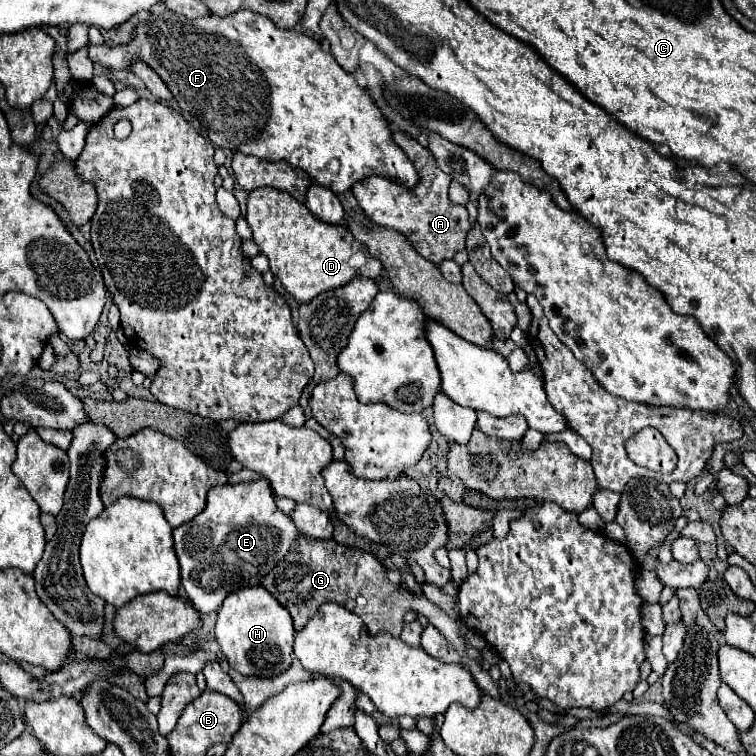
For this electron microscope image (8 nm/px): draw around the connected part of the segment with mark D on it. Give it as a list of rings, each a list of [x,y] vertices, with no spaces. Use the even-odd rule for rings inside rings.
[[[259,187],[251,191],[245,219],[253,231],[259,251],[269,257],[273,275],[279,277],[281,285],[299,303],[309,303],[323,291],[343,287],[356,275],[375,279],[383,269],[381,261],[371,257],[363,249],[365,245],[359,243],[343,223],[331,225],[319,221],[301,201],[285,191],[273,187]]]

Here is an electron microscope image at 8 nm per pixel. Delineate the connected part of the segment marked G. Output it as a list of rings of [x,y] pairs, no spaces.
[[[299,535],[293,541],[287,557],[283,557],[283,561],[279,561],[279,565],[275,565],[275,569],[271,569],[271,573],[267,573],[267,577],[263,577],[261,585],[291,613],[291,617],[295,621],[295,631],[303,629],[305,623],[309,621],[309,617],[315,615],[323,603],[335,601],[335,603],[347,607],[349,611],[357,613],[365,621],[365,625],[371,633],[387,631],[387,633],[399,637],[399,633],[403,629],[405,613],[415,609],[421,615],[425,615],[429,619],[429,623],[435,625],[445,635],[445,639],[461,655],[463,665],[471,669],[471,673],[473,673],[475,681],[479,683],[479,687],[483,689],[483,693],[491,695],[491,697],[499,697],[497,685],[493,683],[489,671],[485,671],[473,657],[469,657],[465,653],[467,645],[461,635],[461,621],[443,613],[425,595],[415,595],[415,593],[405,591],[403,587],[391,583],[387,579],[387,569],[369,551],[339,545],[333,539],[321,541],[321,539],[311,539],[311,537]]]

